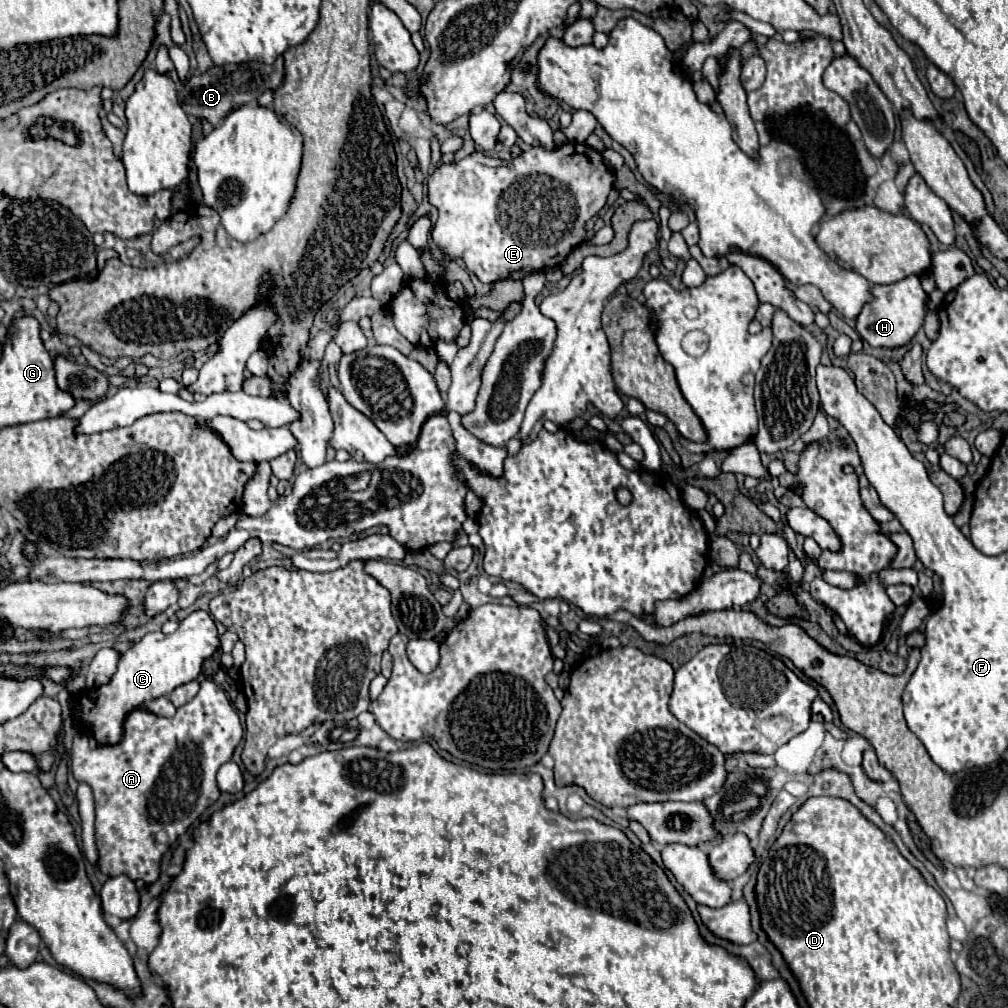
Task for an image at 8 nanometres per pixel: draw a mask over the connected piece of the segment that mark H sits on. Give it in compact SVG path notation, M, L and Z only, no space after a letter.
M911 274L895 284L887 286L871 286L873 300L863 306L861 314L857 316L857 332L861 334L863 340L867 340L873 348L897 348L907 344L915 332L921 328L923 318L925 318L925 302L927 294L923 292L919 284L919 276Z

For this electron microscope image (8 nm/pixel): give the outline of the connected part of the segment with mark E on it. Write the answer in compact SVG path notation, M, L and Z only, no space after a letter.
M565 142L551 150L531 148L509 164L499 164L485 152L473 152L467 158L451 164L441 164L427 180L427 198L439 210L437 224L431 232L433 240L443 246L447 256L461 256L467 270L483 284L515 278L523 280L533 272L559 268L569 252L589 240L585 222L599 214L611 192L615 174L605 158L587 144Z

